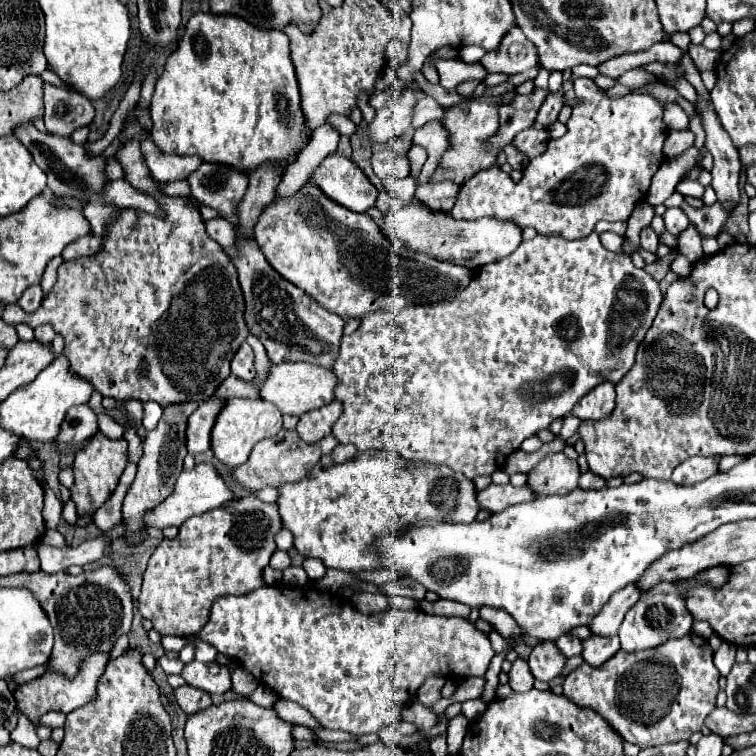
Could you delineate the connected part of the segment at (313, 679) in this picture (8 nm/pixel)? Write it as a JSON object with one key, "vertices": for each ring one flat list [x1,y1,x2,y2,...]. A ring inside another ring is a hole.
{"vertices":[[263,585,263,587,257,587,245,595,221,595,213,601,213,607,211,607,211,615,209,615,209,621,207,625,193,637,187,637,187,643,185,647,179,651,179,659,183,663,189,663,195,659,195,647,197,647,197,641,205,641,209,645,213,645,219,653,223,655,229,655,233,659,239,661,241,667,245,667,251,675,255,675,257,681,265,683,267,687,271,687,277,695,281,695,283,699,289,699,289,701,295,701,299,703,301,707,305,707,317,721,321,727,327,727,327,729,341,729,341,731,347,731,347,733,353,733,353,735,361,735,361,733,377,733,385,723,387,725,397,723,401,707,413,699,417,694,417,689,425,683,425,679,429,677,483,677,487,667,489,667,489,661,491,657,495,655,493,653,493,647,489,643,489,637,485,633,481,633,479,629,475,629,475,625,469,621,469,619,463,619,463,617,443,617,443,615,429,615,421,609,409,609,409,611,401,611,401,609,395,609,395,607,389,607,387,611,381,611,381,613,373,613,373,615,365,615,361,611,357,611,351,603,347,601,341,601,341,597,333,595,333,593,319,593,317,589,311,589,311,587,281,587,281,585],[343,691,353,691,351,695,351,705,343,709]]}

